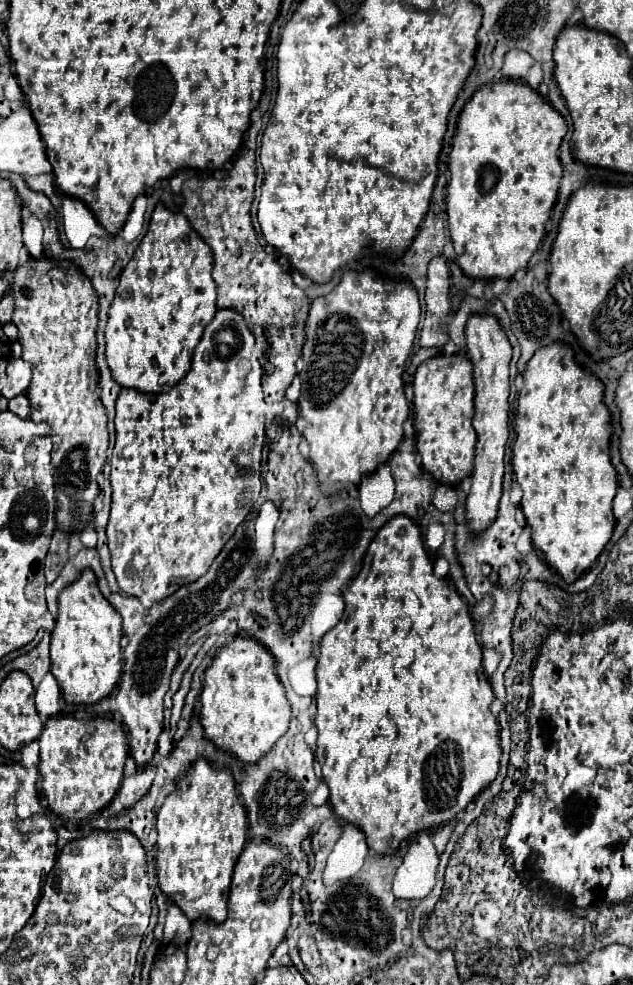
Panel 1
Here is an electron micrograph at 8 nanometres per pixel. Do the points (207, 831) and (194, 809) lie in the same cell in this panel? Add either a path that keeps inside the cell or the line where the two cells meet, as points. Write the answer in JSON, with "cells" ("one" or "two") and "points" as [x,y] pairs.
{"cells":"one","points":[[190,825]]}

